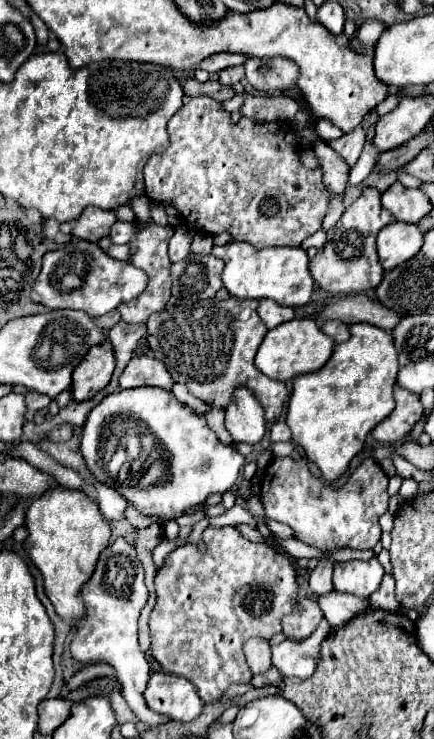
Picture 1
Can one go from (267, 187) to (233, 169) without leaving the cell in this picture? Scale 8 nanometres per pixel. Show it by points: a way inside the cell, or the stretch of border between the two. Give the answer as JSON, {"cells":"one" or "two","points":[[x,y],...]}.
{"cells":"one","points":[[248,187]]}

